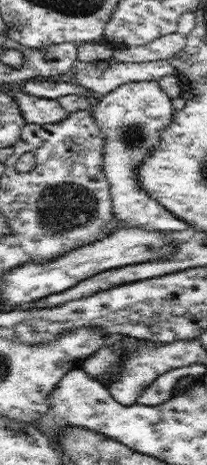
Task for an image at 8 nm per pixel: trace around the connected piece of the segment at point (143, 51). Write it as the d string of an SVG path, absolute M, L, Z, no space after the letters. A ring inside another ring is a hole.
M175 32L139 47L114 48L112 58L125 63L168 60L185 47L186 36Z

